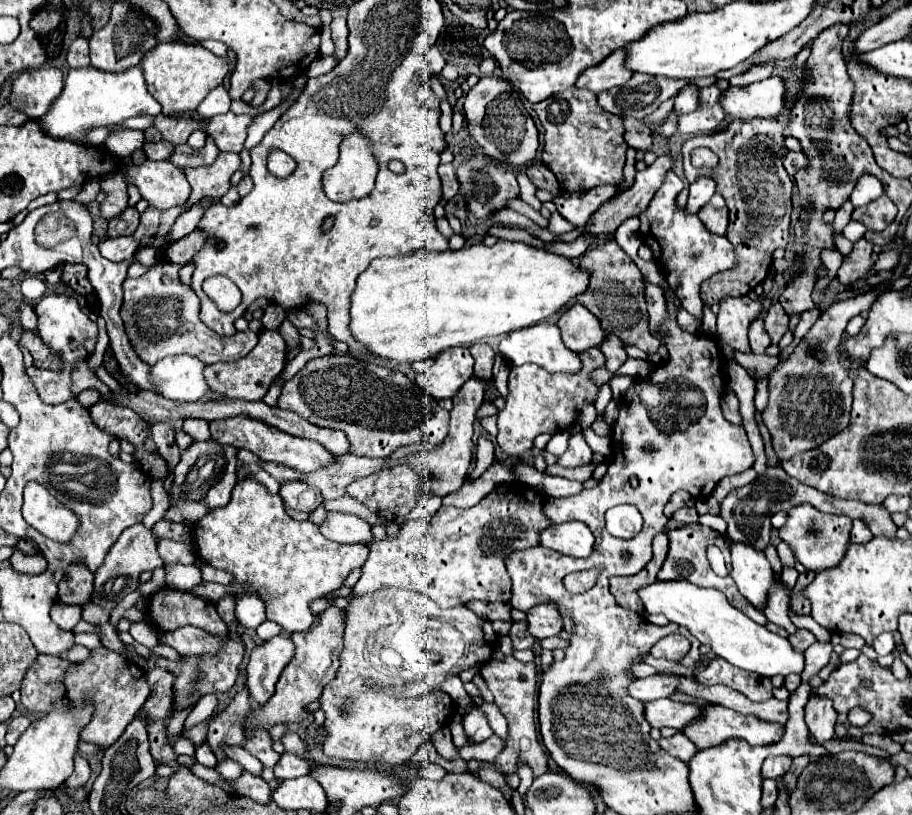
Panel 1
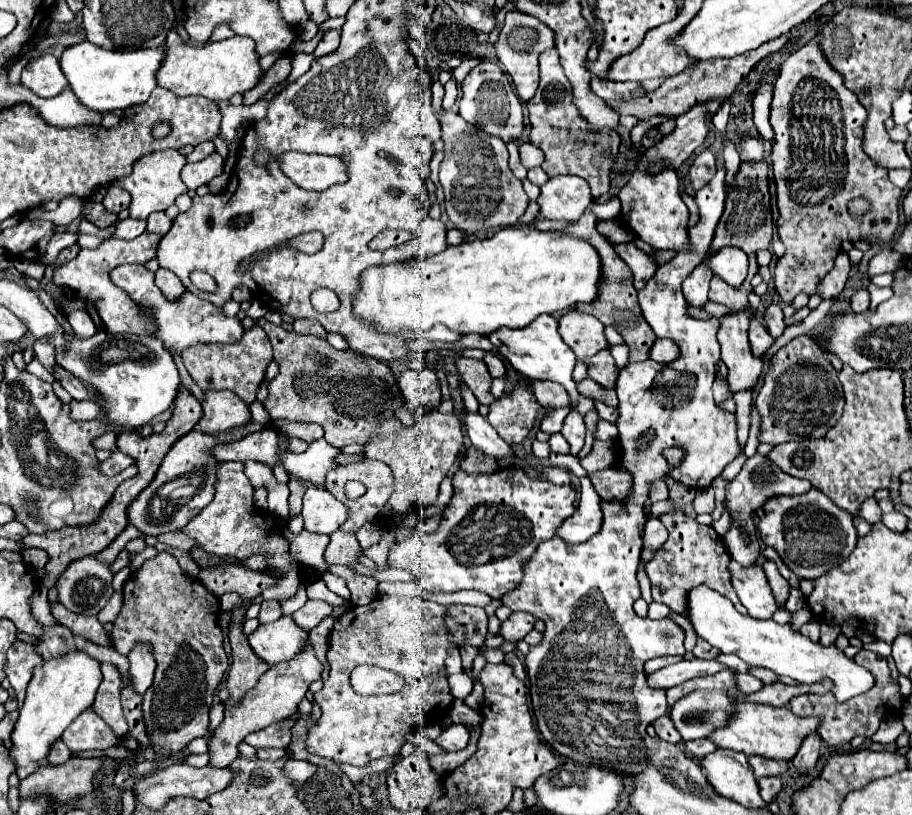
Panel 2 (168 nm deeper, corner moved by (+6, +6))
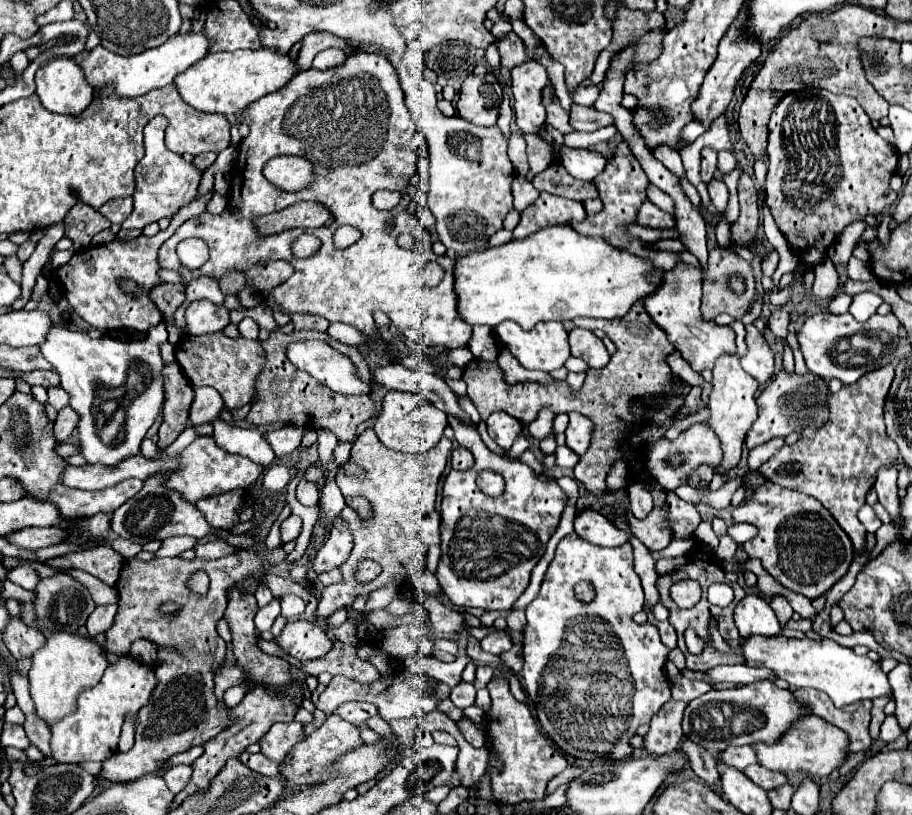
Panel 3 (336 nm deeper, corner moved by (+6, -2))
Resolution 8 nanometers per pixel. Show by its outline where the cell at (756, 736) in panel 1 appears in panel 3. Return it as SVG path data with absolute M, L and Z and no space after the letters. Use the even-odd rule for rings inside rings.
M803 716L777 742L773 742L773 744L755 742L755 744L751 744L751 748L755 750L757 762L763 768L785 772L788 783L794 788L797 788L799 782L806 777L813 778L818 784L821 784L821 779L815 776L829 776L849 756L845 732L817 716Z

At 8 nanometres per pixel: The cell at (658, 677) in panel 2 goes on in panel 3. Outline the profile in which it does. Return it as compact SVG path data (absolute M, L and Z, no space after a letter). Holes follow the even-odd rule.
M745 664L735 666L715 666L705 672L713 682L731 682L731 684L751 684L759 680L773 680L773 672L765 672L765 668L749 668Z

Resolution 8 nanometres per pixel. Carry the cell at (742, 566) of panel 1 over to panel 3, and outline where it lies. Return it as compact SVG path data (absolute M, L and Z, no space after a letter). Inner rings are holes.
M757 590L747 592L747 596L737 604L735 616L737 616L737 628L741 638L753 636L753 634L775 636L781 632L775 612Z

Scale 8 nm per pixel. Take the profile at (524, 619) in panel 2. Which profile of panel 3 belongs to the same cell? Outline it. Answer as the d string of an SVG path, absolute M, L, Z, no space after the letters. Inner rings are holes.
M493 630L481 640L481 648L491 654L507 652L511 646L513 646L513 640L511 640L509 632L505 632L505 630Z

